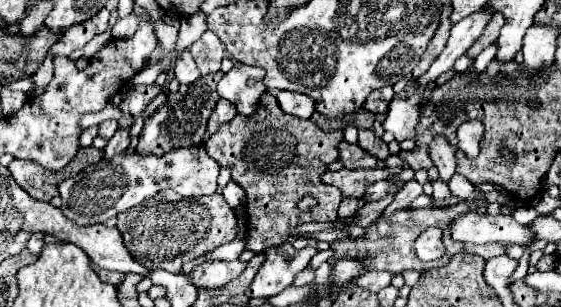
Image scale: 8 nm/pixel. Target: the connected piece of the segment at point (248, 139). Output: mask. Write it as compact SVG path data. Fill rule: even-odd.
M263 97L251 117L235 115L213 133L205 149L221 165L231 169L231 177L247 193L247 239L245 249L261 253L267 245L287 241L289 231L303 223L335 221L341 193L321 183L323 163L337 161L337 145L343 131L321 131L311 119L299 119L283 113L275 97ZM299 197L315 197L315 209L299 209Z

